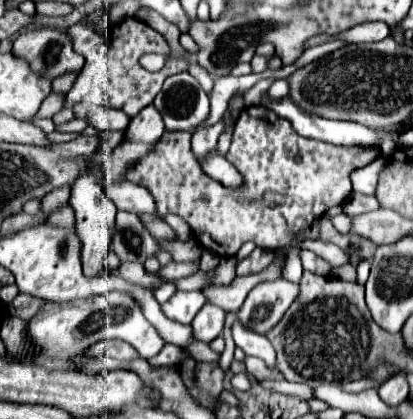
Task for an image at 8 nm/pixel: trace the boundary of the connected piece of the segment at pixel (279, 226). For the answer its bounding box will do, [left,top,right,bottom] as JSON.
[128,106,380,256]

